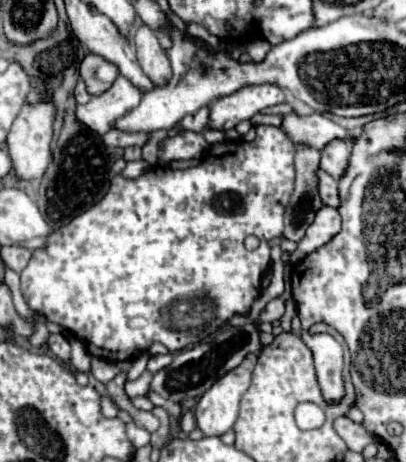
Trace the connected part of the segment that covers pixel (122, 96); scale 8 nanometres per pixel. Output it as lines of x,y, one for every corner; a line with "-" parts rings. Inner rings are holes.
120,76
102,96
90,98
88,104
76,106
76,120
96,134
106,134
110,124
140,104
142,90

